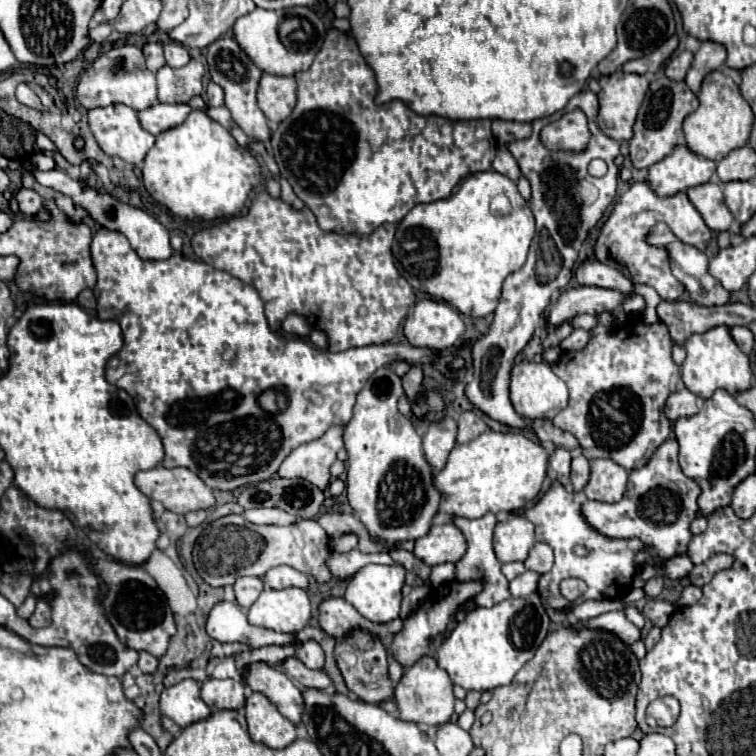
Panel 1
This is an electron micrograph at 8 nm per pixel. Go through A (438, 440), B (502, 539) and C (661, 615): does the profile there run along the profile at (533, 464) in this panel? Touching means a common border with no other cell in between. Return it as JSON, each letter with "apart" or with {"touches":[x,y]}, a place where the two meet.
{"A":{"touches":[447,460]},"B":{"touches":[513,511]},"C":"apart"}

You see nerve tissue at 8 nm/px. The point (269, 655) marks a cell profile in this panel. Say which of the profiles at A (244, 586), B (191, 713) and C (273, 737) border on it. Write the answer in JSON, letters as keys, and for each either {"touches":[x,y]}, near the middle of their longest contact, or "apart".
{"A":"apart","B":"apart","C":"apart"}

